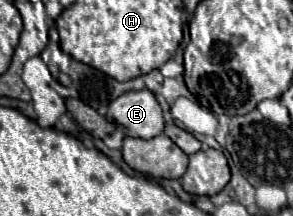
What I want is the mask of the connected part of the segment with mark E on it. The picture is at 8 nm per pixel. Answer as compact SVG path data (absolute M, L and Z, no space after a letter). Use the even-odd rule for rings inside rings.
M147 89L127 91L109 103L107 119L125 135L151 139L163 133L163 113L155 95Z

